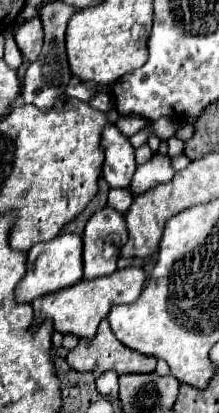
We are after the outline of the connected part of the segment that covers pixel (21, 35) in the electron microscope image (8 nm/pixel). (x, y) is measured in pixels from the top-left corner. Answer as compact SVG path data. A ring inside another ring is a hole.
M38 17L26 21L18 31L16 31L16 43L24 55L26 61L36 61L42 43L44 43L44 31L42 31L42 21Z

